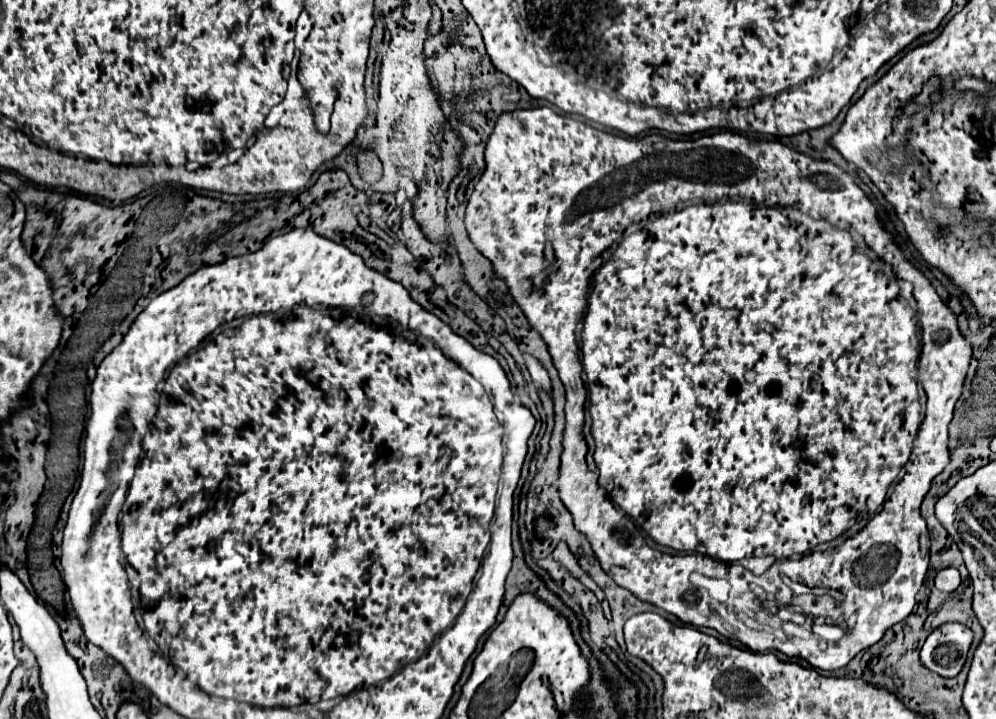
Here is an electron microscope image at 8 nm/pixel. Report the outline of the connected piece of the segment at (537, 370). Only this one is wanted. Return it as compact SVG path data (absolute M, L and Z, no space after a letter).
M525 354L525 364L527 364L527 370L529 370L533 382L541 390L545 390L547 394L551 394L551 378L549 378L549 372L545 370L545 366L539 364L539 360L535 360L535 356L527 356L527 354Z

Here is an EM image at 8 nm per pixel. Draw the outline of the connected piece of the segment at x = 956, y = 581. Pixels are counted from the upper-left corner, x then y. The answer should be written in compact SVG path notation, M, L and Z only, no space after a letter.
M943 568L935 576L935 586L941 592L953 592L959 584L961 584L961 578L959 578L959 570L957 568Z

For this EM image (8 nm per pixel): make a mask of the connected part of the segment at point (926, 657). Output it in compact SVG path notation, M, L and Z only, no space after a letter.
M957 622L941 624L927 636L923 644L919 652L921 664L943 678L953 678L961 672L967 660L971 640L973 632L967 626Z

